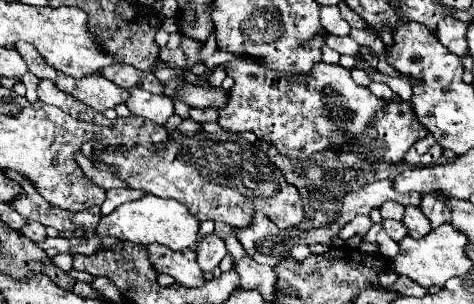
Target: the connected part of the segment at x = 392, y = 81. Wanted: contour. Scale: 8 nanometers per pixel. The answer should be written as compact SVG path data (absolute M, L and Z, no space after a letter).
M380 72L370 74L370 78L372 78L374 82L384 82L384 84L388 84L404 102L412 102L412 86L410 86L406 80L402 80L402 78L390 78L390 76L380 74Z

